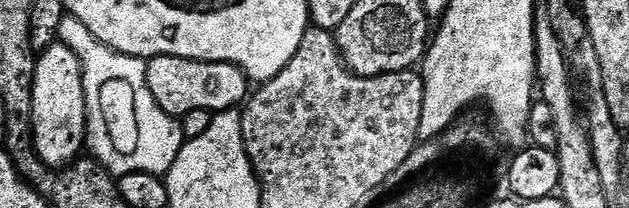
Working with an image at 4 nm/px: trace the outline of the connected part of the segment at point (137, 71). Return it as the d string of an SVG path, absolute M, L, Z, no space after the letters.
M66 16L62 20L58 40L62 45L71 48L82 64L86 108L88 109L86 146L89 151L92 149L91 157L113 176L130 172L167 175L186 139L184 133L180 131L179 121L162 108L158 108L158 104L146 84L147 61L142 58L131 58L128 54L119 54L117 50L111 50L109 46L96 39L94 32L90 32L90 28L86 28L86 24L82 24L82 20L71 16Z

